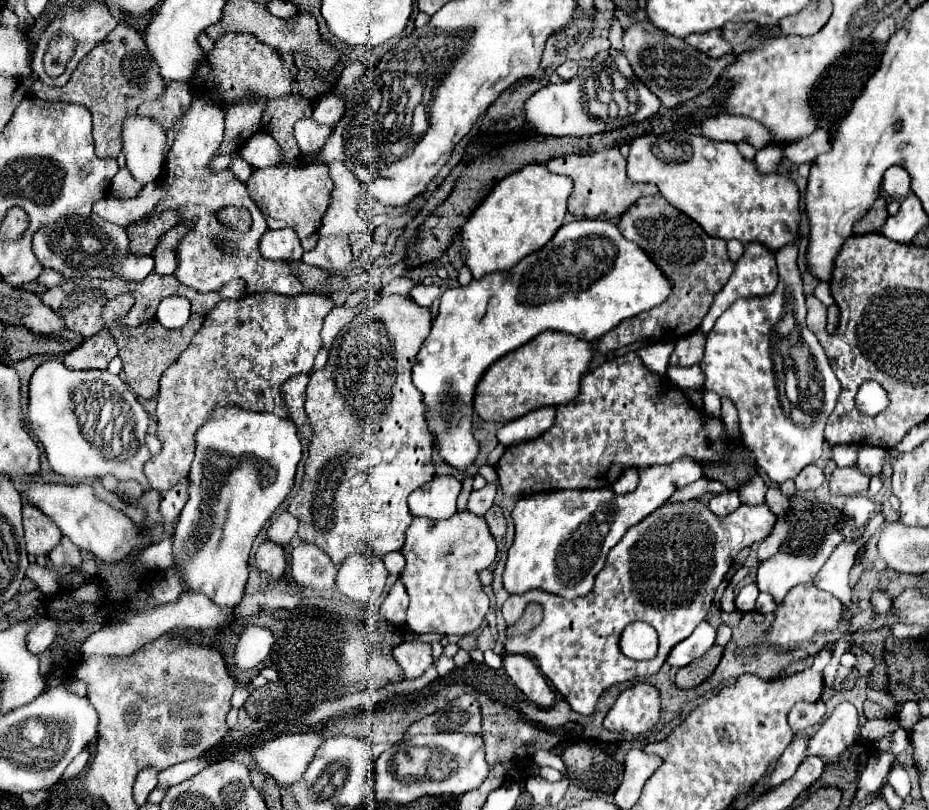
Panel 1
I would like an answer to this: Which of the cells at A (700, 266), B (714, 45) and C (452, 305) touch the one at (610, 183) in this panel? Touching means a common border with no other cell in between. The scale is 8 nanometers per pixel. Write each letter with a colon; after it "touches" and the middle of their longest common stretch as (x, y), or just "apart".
A: touches (636, 201)
B: apart
C: touches (594, 218)

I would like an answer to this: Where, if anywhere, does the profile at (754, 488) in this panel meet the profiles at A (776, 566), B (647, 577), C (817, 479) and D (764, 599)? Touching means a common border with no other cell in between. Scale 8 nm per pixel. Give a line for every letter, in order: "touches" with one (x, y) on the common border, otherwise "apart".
A: apart
B: touches (753, 504)
C: apart
D: apart

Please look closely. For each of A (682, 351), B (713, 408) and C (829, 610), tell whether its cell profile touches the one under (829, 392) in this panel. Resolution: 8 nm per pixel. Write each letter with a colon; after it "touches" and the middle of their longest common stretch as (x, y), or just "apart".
A: touches (704, 349)
B: touches (713, 391)
C: apart

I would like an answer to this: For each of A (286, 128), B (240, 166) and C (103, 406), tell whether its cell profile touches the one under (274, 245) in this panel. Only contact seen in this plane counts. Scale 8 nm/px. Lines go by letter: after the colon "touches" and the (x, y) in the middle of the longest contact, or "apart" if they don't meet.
A: apart
B: apart
C: apart

